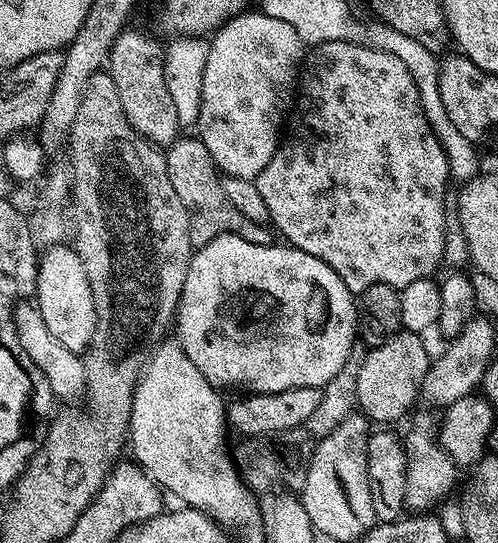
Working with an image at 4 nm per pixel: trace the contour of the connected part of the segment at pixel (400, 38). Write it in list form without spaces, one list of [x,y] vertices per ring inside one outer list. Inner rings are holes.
[[[379,22],[373,23],[373,25],[372,40],[370,39],[371,47],[381,48],[383,52],[394,54],[394,58],[406,62],[406,66],[420,91],[422,110],[426,114],[426,118],[430,122],[430,126],[434,130],[434,134],[448,159],[449,177],[455,183],[457,180],[457,185],[463,186],[466,181],[474,179],[481,171],[480,156],[476,153],[477,145],[474,141],[462,134],[458,134],[457,128],[454,127],[454,122],[450,122],[450,114],[446,114],[446,106],[442,106],[442,98],[438,90],[440,66],[437,53],[426,50],[426,46],[422,46],[422,42],[414,42],[414,38],[410,38],[406,34],[398,34],[398,30],[394,30],[390,26]]]

